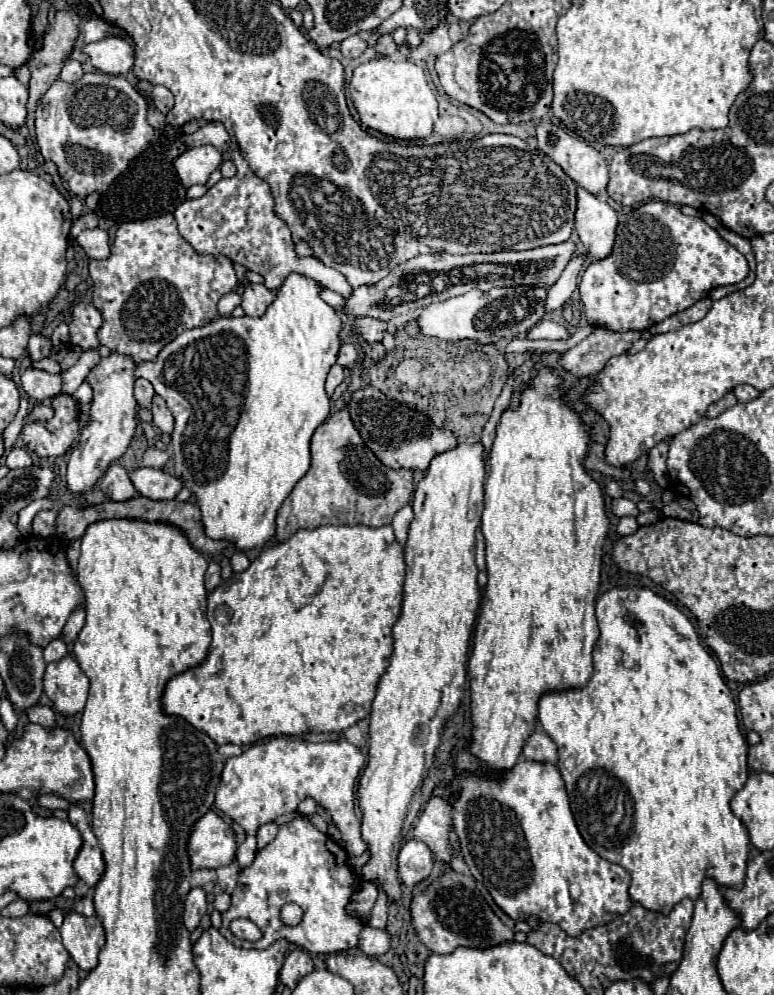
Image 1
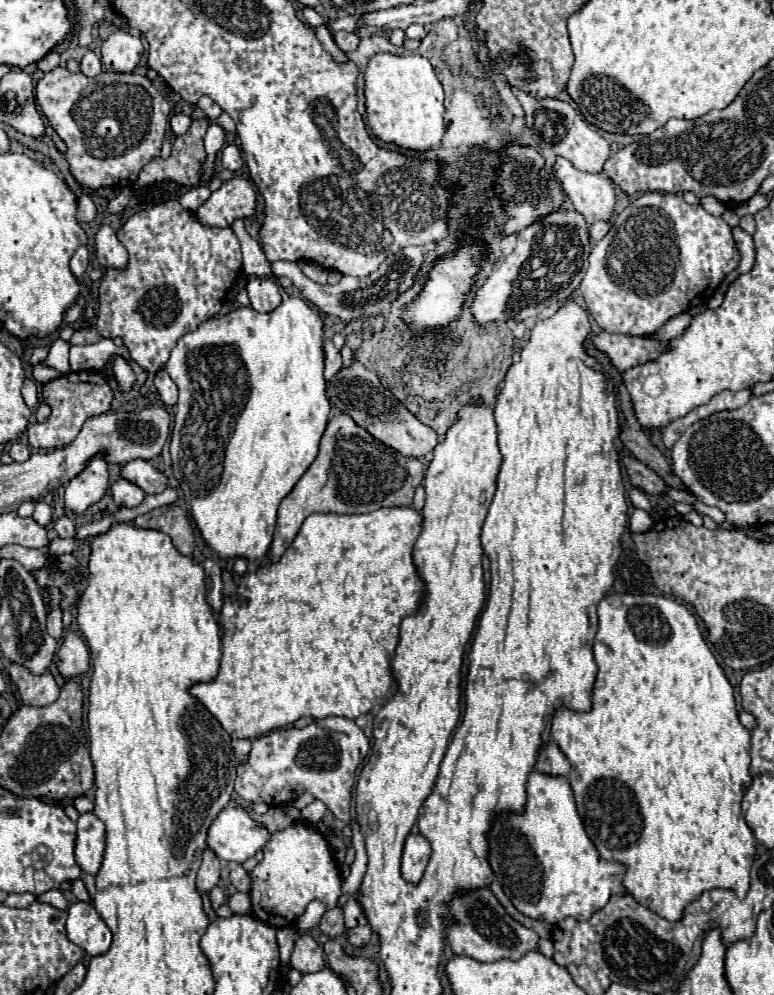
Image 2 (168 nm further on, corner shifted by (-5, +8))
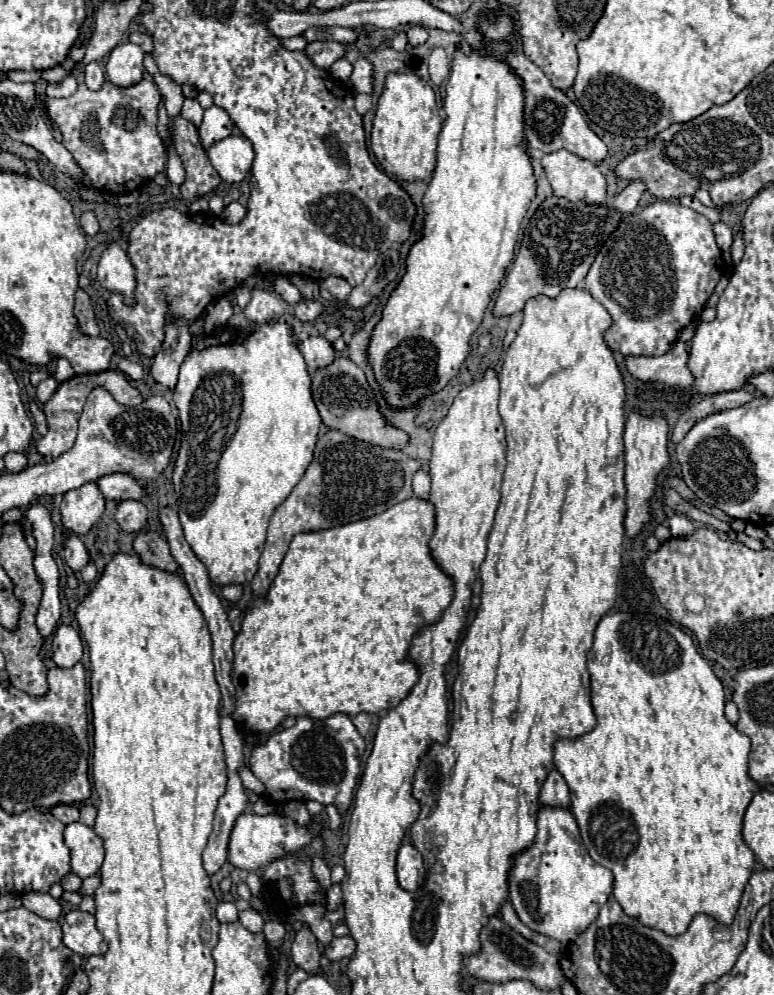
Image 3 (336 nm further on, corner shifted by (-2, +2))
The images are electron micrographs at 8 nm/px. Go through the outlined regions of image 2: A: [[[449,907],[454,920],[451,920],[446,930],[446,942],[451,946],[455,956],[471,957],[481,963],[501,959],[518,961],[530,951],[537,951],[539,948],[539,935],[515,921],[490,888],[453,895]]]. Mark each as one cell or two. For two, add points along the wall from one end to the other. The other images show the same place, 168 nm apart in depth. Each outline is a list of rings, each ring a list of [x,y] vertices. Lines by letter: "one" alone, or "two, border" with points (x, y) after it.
A: one

